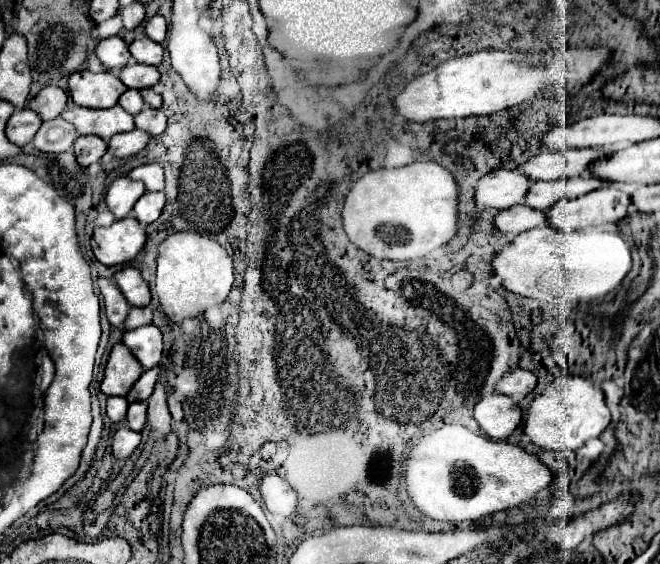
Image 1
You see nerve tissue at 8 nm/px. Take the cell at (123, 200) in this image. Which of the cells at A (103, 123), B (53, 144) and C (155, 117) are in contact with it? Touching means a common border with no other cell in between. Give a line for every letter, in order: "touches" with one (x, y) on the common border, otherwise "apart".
A: apart
B: apart
C: apart

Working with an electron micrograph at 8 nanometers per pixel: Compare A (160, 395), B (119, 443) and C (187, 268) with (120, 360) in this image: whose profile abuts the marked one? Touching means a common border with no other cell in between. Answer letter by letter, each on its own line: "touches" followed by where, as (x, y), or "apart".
A: apart
B: apart
C: apart

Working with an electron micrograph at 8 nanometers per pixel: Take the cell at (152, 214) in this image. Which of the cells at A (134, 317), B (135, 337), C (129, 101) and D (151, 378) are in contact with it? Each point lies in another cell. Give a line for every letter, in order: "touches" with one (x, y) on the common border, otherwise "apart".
A: apart
B: apart
C: apart
D: apart

